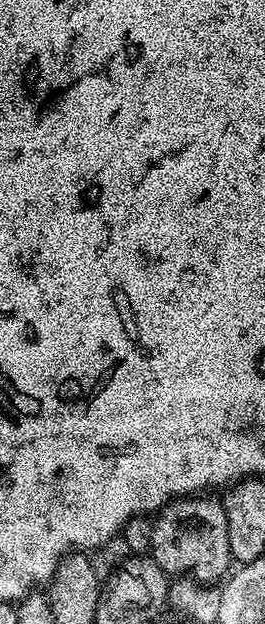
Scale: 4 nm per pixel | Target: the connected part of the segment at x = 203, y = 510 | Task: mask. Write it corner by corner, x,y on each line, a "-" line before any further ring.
194,495
189,499
172,501
153,518
154,530
152,531
149,556
171,578
218,583
231,572
232,558
228,547
226,507
221,500
209,501
208,498
209,496
206,495

